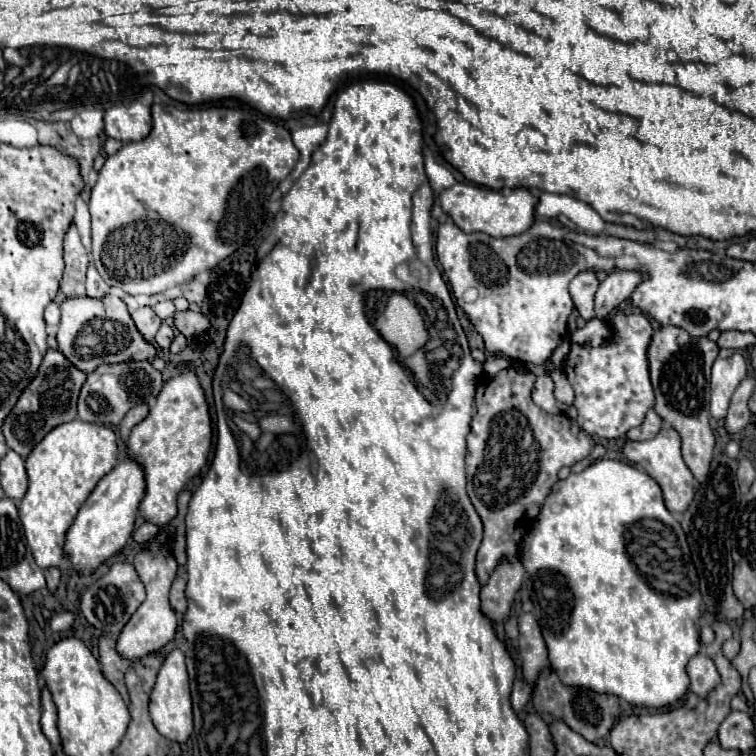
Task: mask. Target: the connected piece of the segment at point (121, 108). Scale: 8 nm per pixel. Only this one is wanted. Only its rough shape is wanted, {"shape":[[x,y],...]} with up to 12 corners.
{"shape":[[153,93],[105,112],[105,134],[123,144],[151,132]]}

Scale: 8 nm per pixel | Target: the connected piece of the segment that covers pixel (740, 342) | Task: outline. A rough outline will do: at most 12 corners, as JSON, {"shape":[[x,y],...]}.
{"shape":[[721,332],[719,348],[741,350],[755,344],[755,334]]}

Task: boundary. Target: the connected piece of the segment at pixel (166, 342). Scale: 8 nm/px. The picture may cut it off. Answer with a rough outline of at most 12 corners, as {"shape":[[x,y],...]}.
{"shape":[[161,324],[155,342],[167,350],[175,336],[173,326]]}

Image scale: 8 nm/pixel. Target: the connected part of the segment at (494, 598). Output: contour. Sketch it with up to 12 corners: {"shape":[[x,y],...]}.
{"shape":[[501,562],[481,588],[481,612],[493,624],[509,616],[525,568]]}

